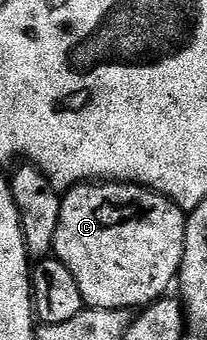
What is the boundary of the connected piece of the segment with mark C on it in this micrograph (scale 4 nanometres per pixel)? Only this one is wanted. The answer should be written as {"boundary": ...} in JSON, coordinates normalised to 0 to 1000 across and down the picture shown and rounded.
{"boundary":[[[488,535],[483,541],[396,541],[309,562],[285,624],[285,671],[266,682],[256,709],[256,747],[333,791],[343,812],[362,812],[362,835],[382,835],[382,859],[401,871],[425,906],[498,906],[502,912],[638,915],[643,900],[696,906],[729,888],[758,885],[802,862],[816,838],[841,838],[860,815],[874,768],[884,765],[884,718],[894,715],[899,621],[870,618],[845,597],[720,559],[705,547],[647,547],[633,535]]]}

